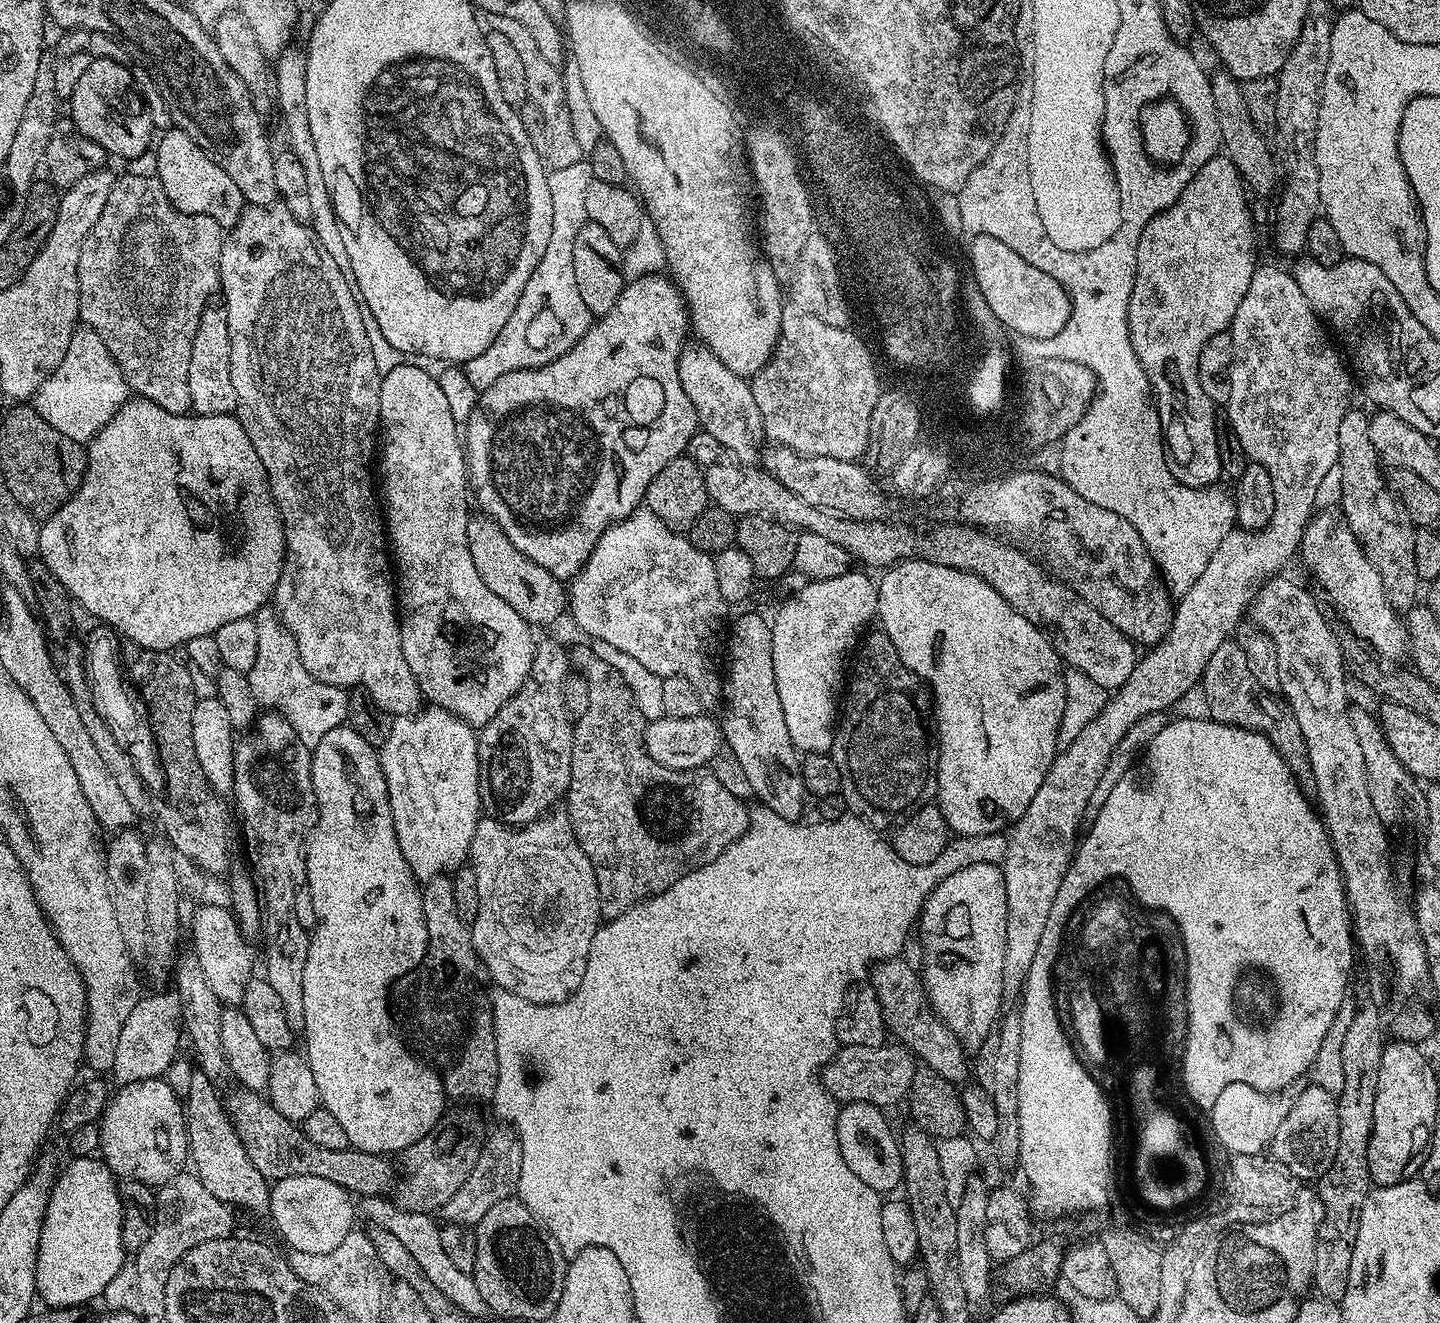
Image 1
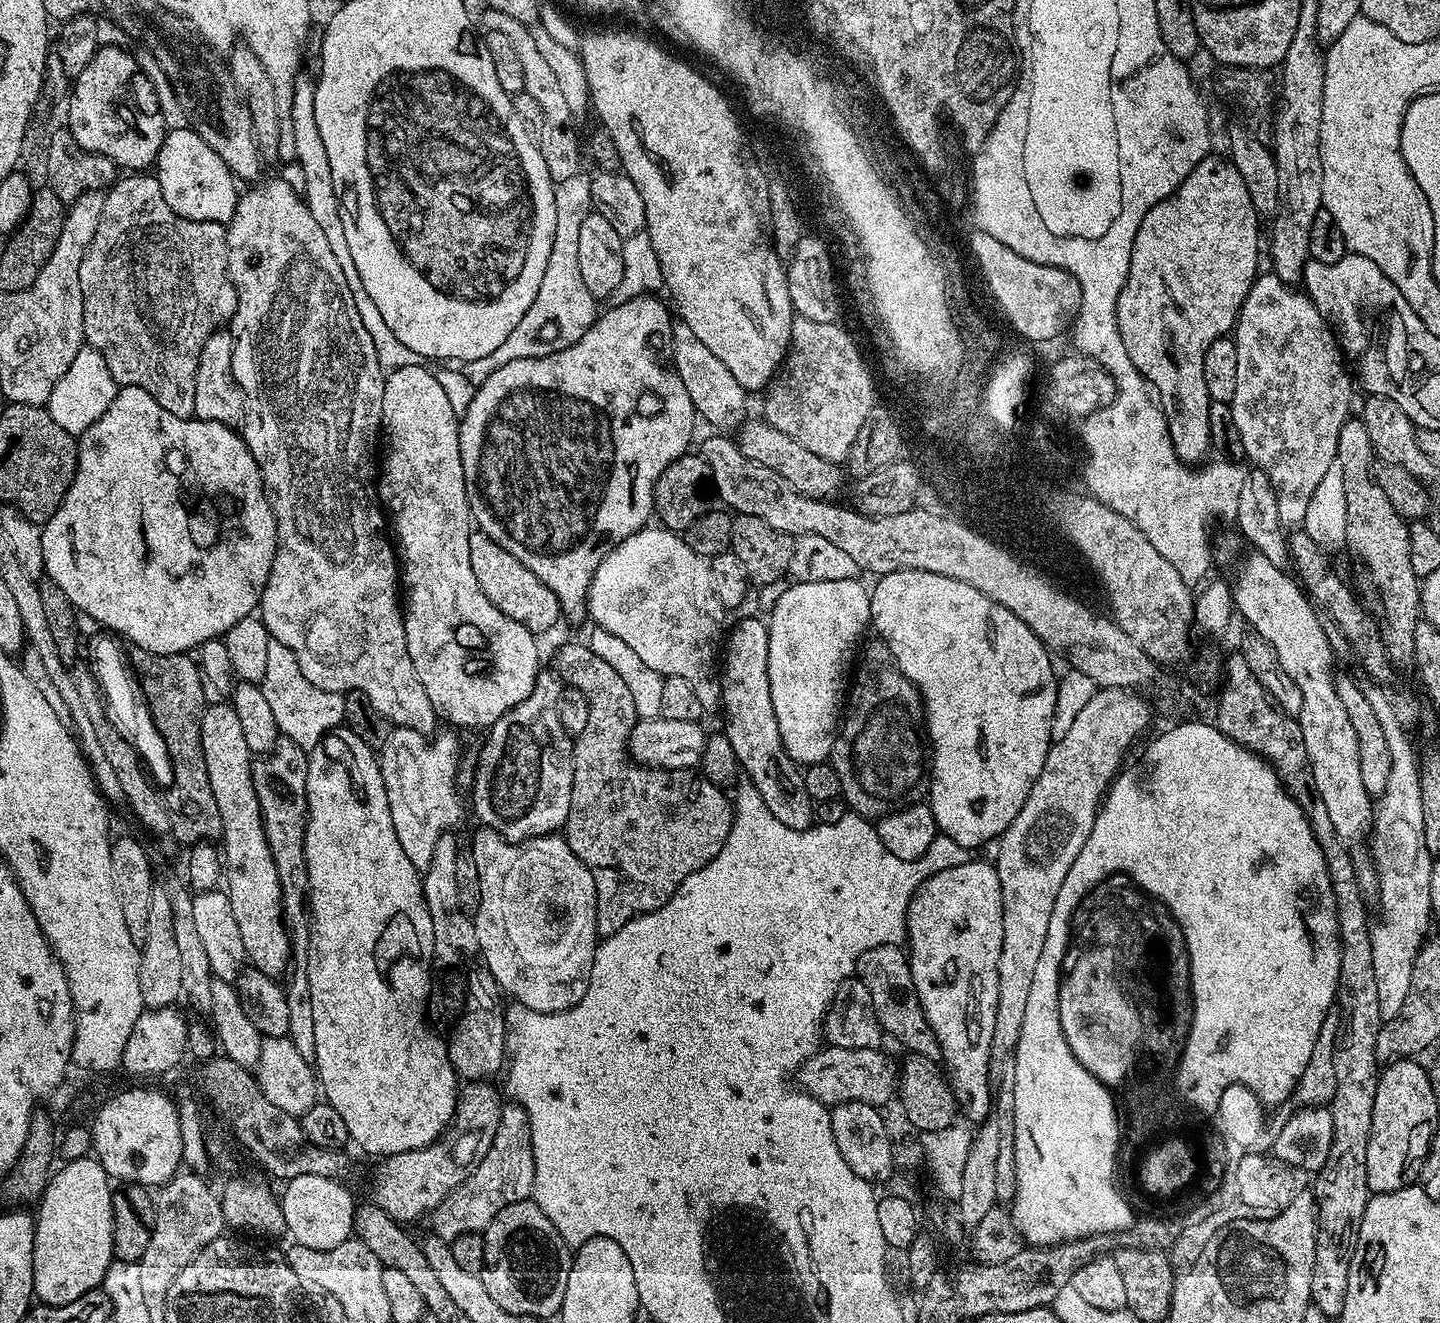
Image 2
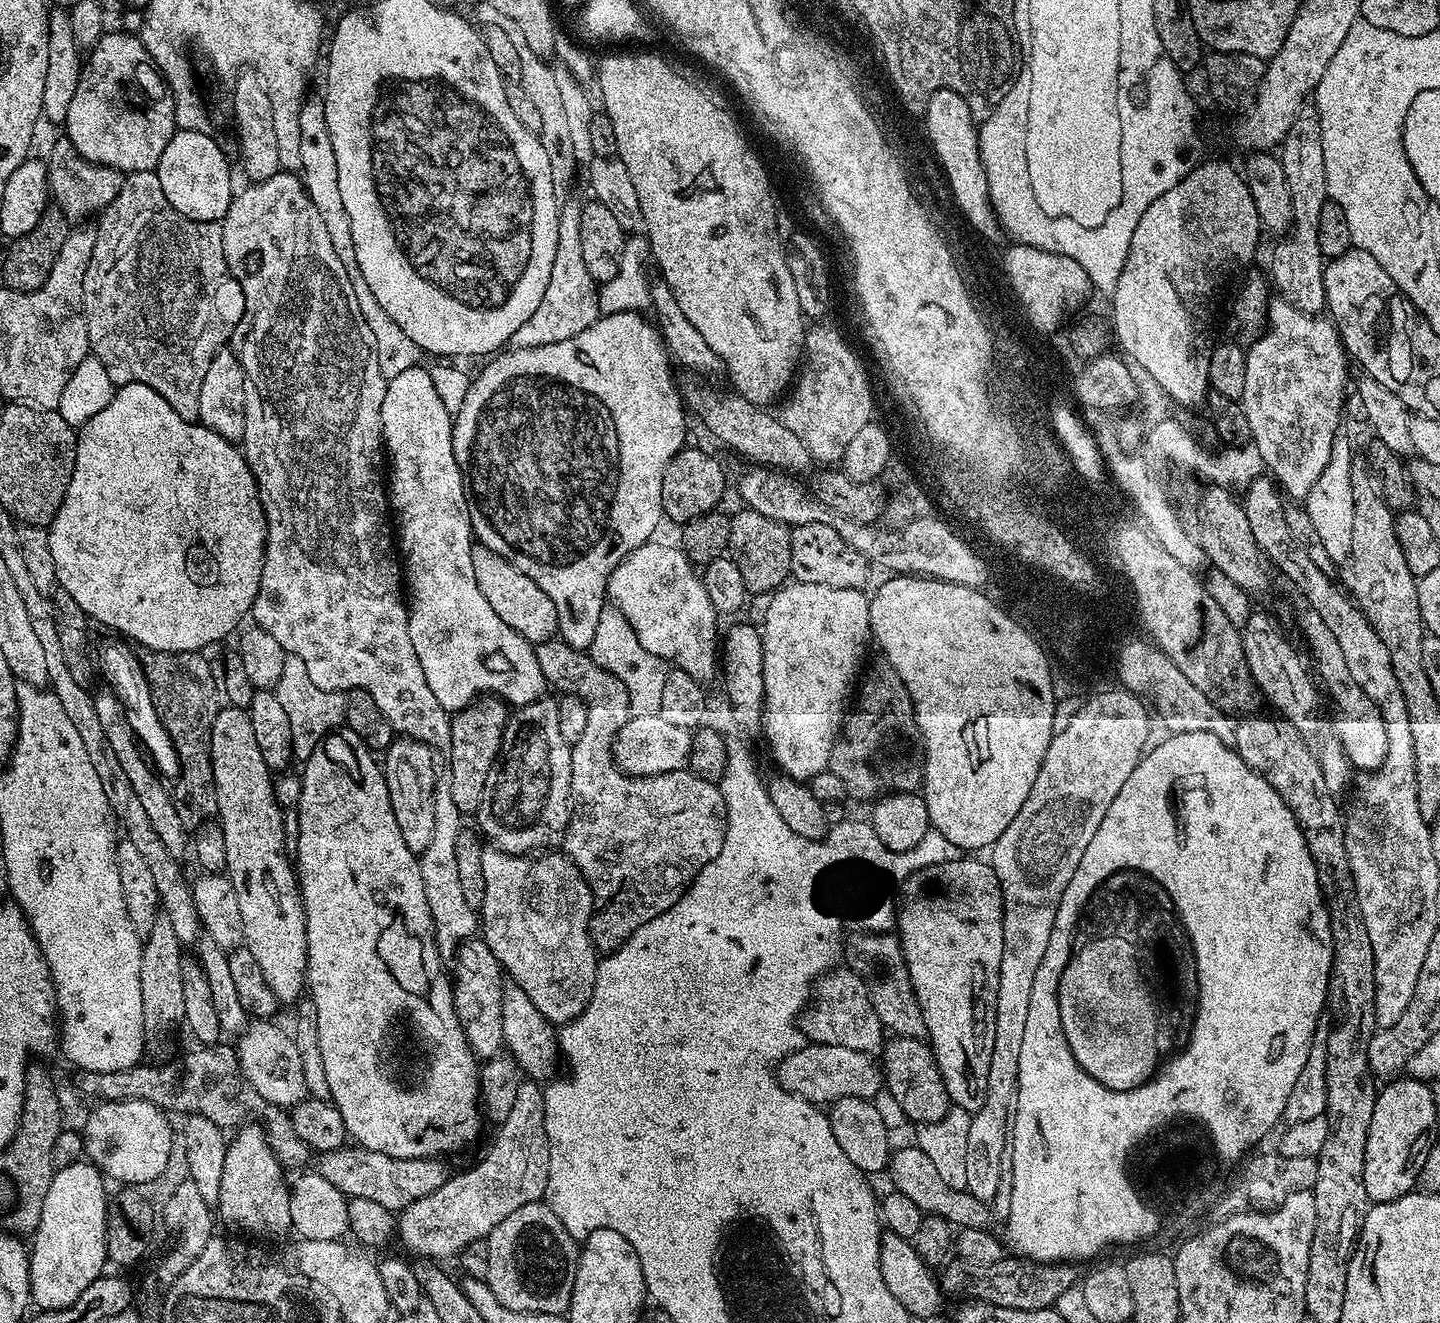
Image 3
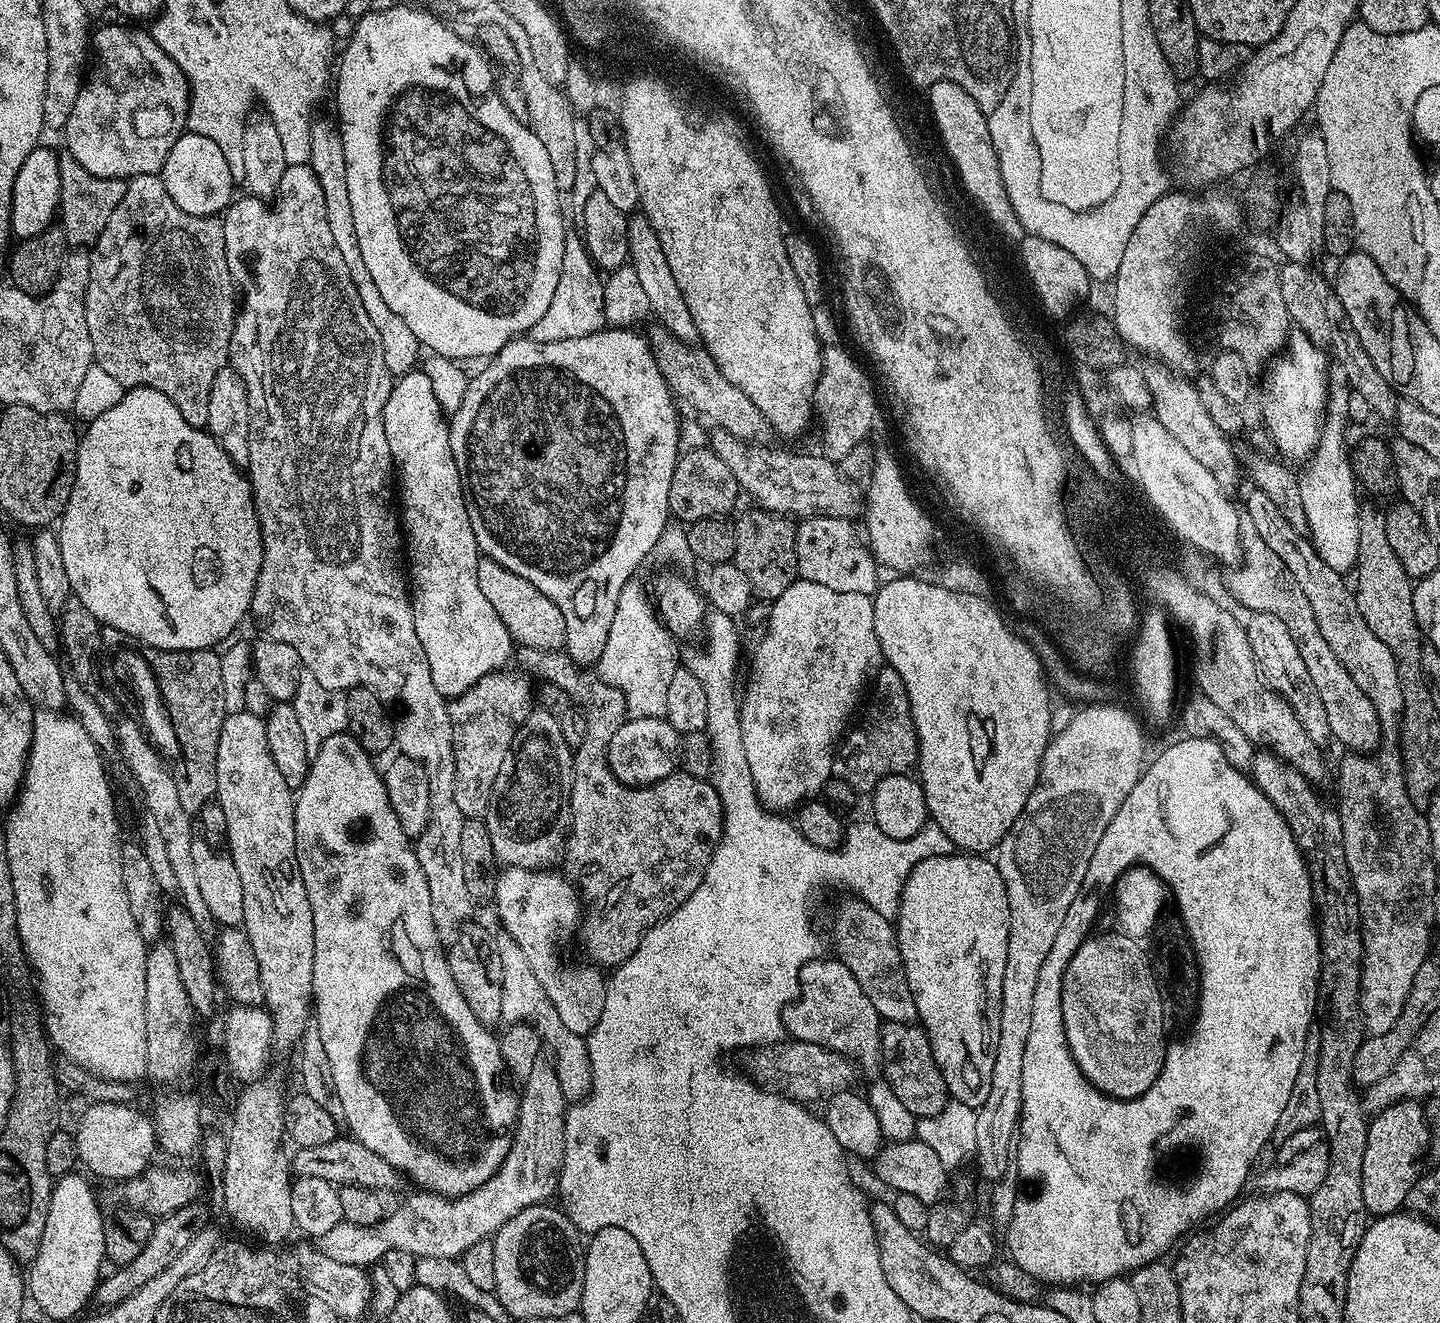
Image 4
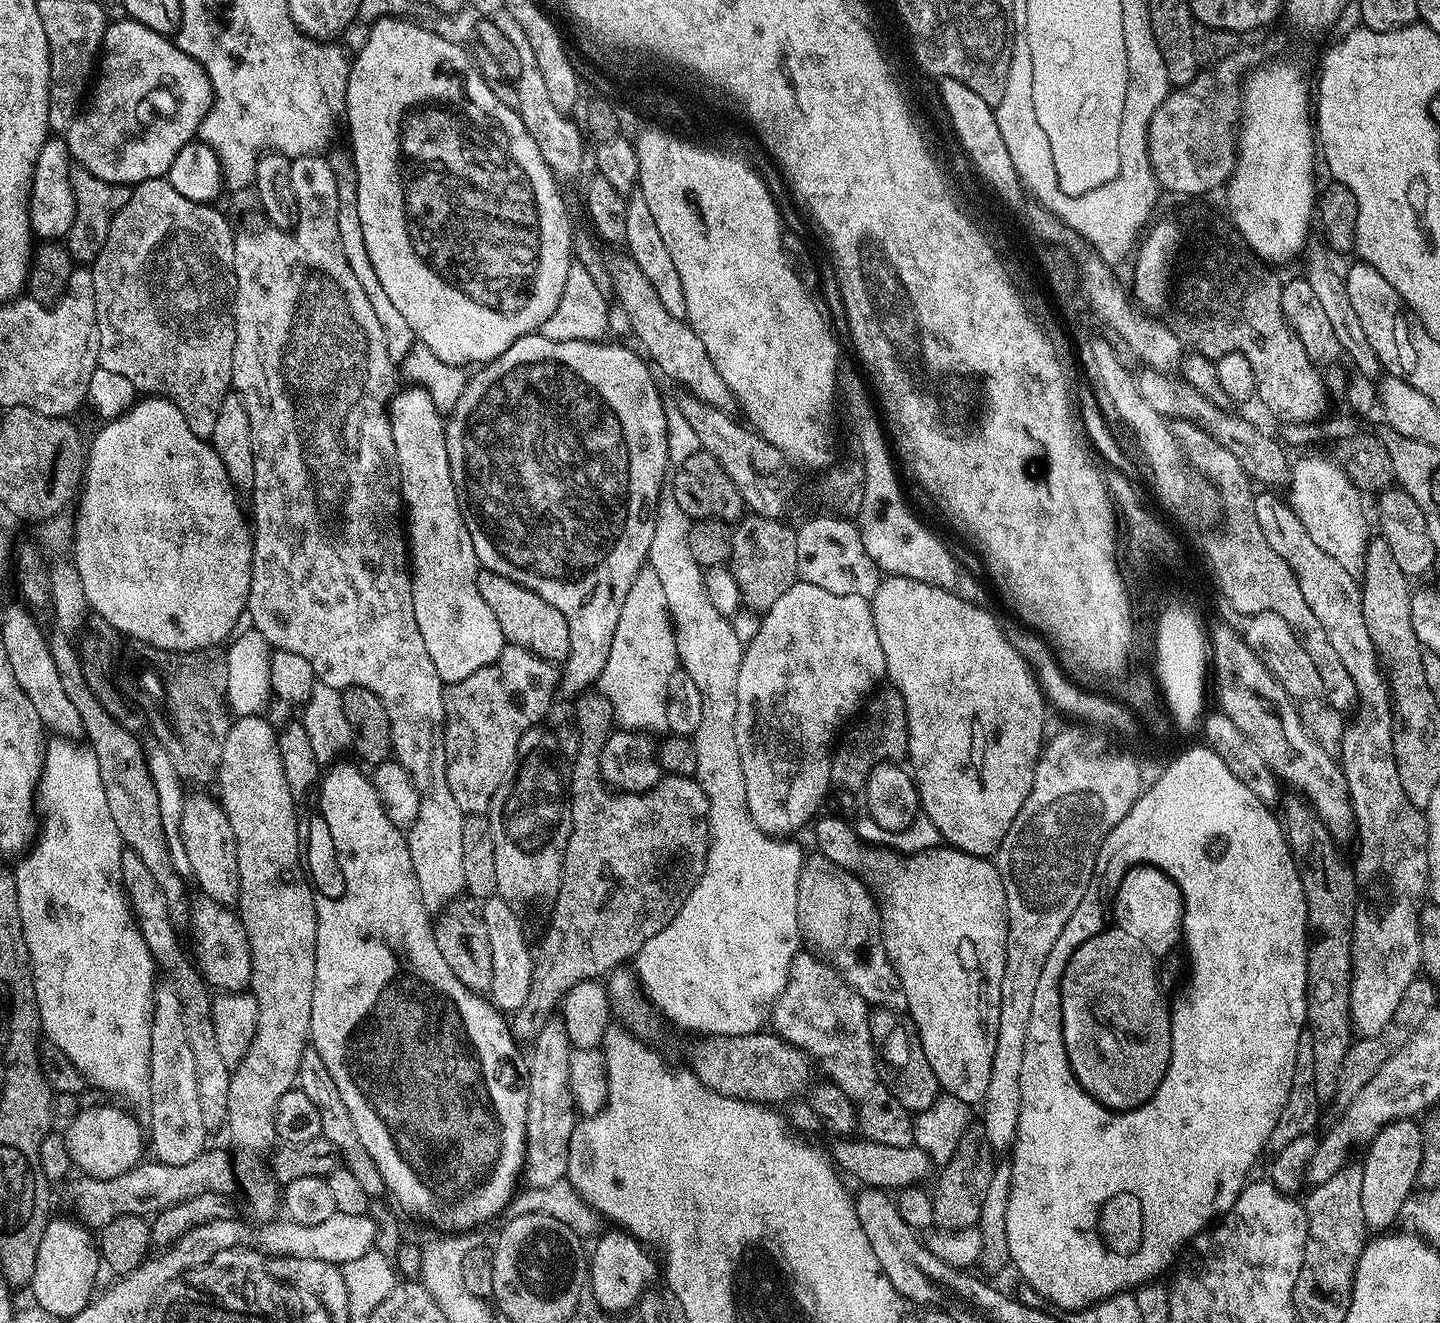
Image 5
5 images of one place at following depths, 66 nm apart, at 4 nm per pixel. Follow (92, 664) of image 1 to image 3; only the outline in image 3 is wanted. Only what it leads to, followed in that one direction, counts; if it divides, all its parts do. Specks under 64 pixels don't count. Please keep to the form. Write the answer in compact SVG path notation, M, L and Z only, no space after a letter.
M128 642L120 643L124 644L108 644L100 652L100 664L104 668L108 668L109 681L107 680L107 683L120 700L120 705L124 708L124 713L128 719L128 725L132 728L132 733L135 734L145 753L150 757L157 773L165 781L175 781L180 775L178 754L174 750L174 746L170 742L162 722L158 718L158 710L150 698L150 686L146 682L144 671L140 669L140 663L136 657L133 645Z

